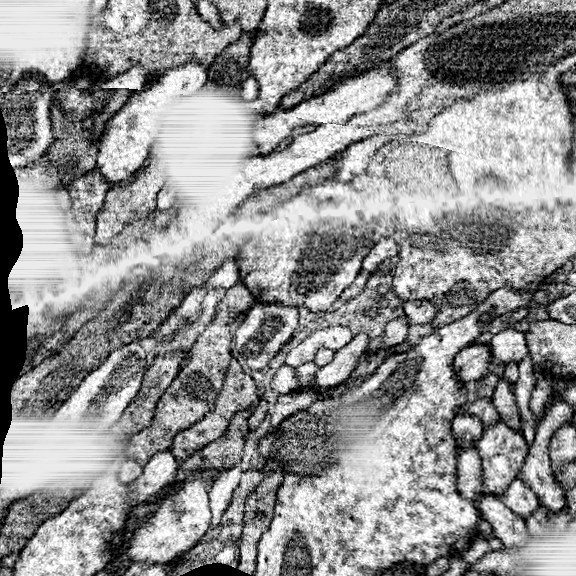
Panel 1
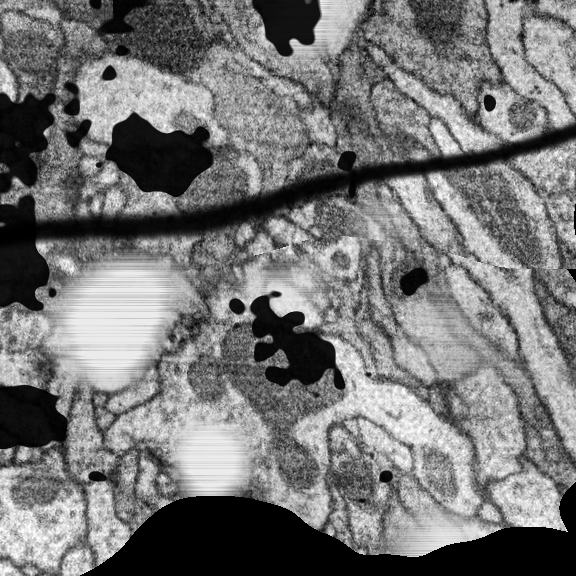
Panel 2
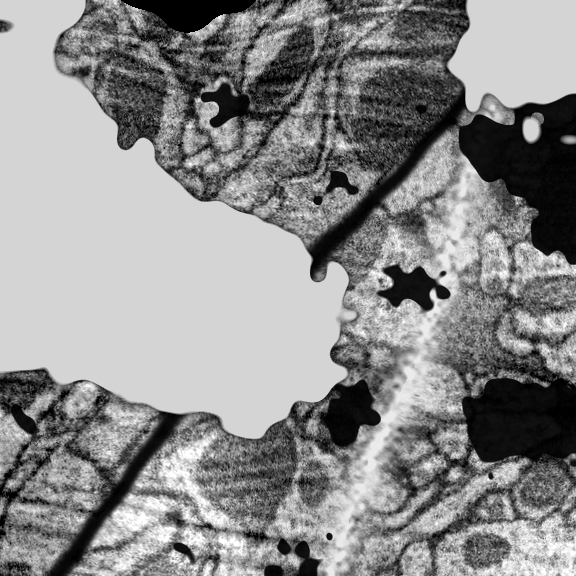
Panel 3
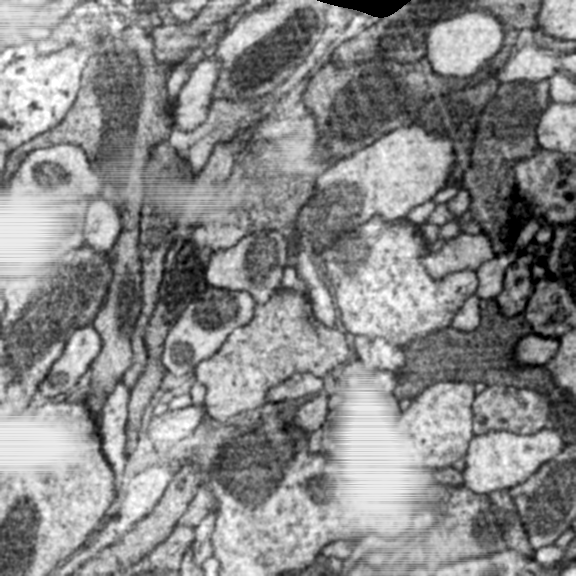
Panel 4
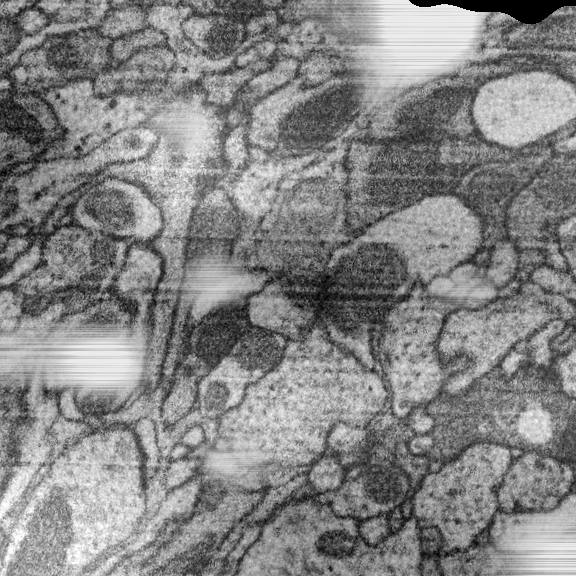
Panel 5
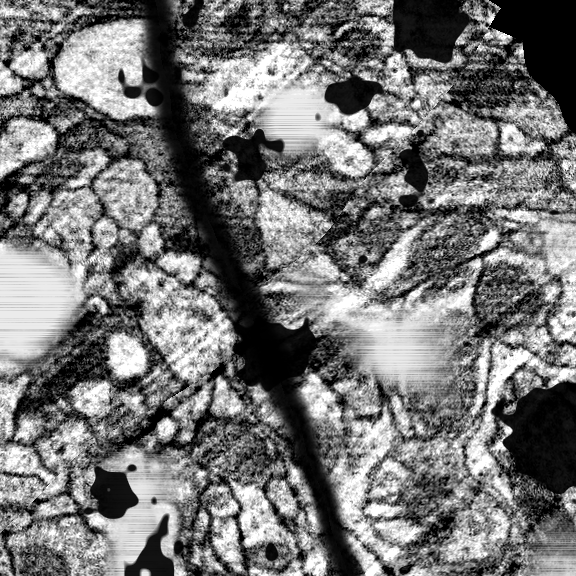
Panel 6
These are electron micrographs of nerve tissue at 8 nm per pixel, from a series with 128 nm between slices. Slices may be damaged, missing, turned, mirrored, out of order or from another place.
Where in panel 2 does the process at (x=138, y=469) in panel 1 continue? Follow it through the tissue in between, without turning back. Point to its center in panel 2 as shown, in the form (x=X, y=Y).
(x=246, y=402)

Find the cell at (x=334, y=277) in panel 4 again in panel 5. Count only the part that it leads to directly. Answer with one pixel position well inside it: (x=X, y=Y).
(x=410, y=332)

